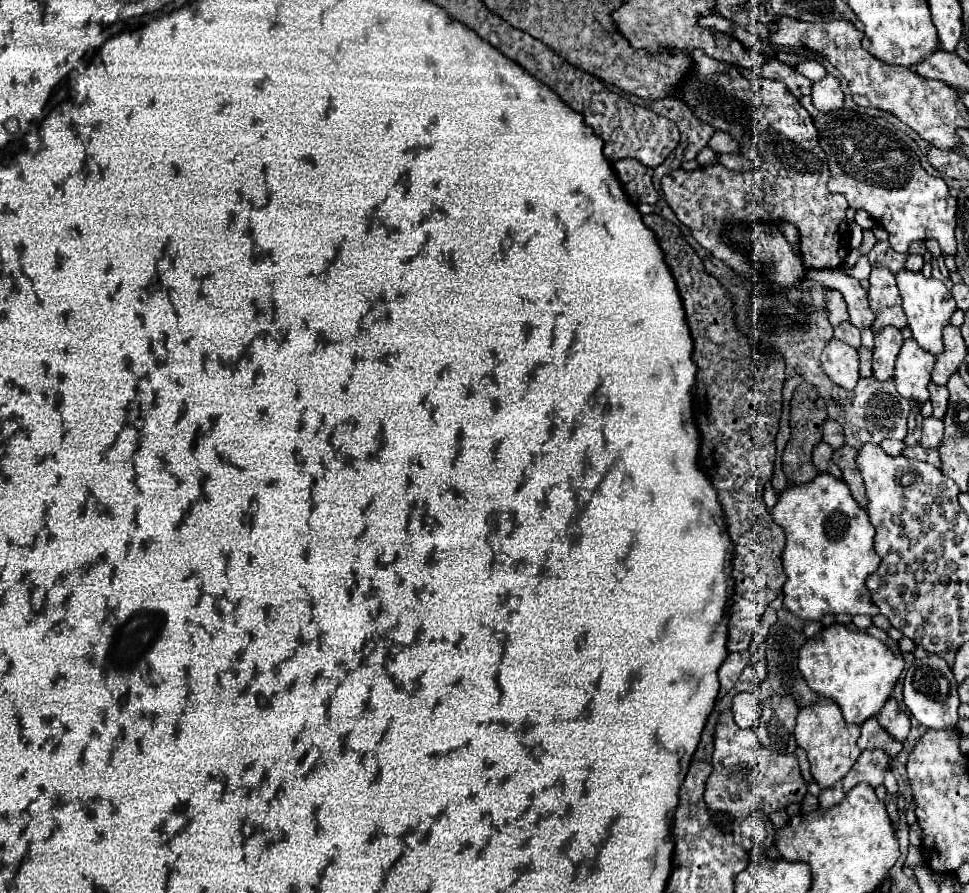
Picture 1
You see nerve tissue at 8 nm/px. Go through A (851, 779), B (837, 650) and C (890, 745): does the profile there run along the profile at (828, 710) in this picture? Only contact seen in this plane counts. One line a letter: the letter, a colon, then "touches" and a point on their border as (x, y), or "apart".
A: touches (852, 765)
B: touches (840, 710)
C: touches (858, 738)

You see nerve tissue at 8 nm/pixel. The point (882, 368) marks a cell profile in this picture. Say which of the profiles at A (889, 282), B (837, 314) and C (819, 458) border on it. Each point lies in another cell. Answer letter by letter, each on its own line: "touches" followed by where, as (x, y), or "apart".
A: touches (887, 326)
B: apart
C: apart

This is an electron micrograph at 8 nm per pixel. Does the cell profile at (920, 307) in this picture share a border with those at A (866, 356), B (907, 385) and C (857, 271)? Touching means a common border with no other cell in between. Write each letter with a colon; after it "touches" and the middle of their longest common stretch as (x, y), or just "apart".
A: apart
B: touches (923, 348)
C: apart

